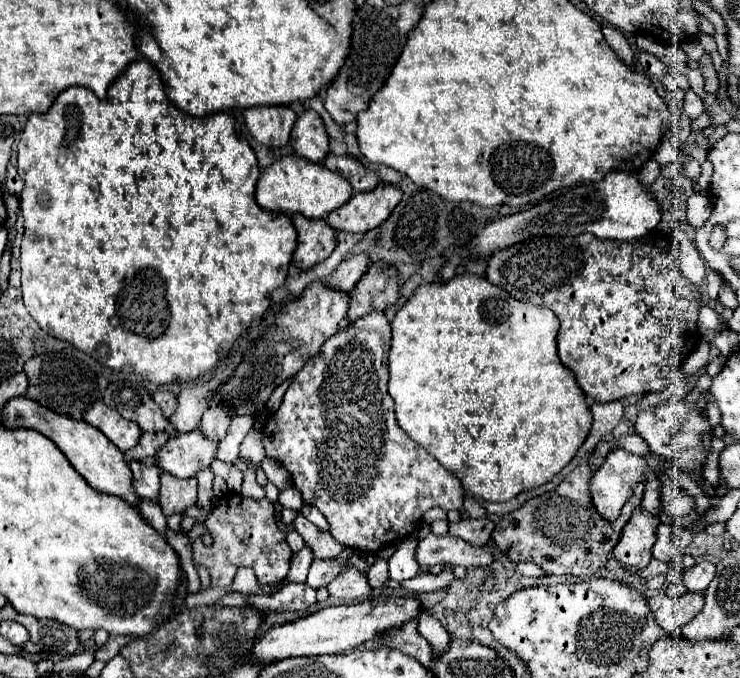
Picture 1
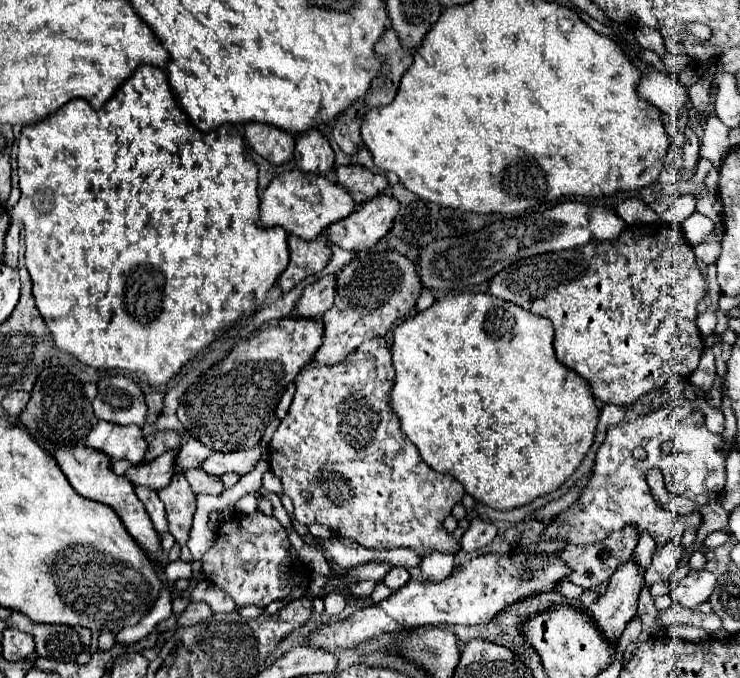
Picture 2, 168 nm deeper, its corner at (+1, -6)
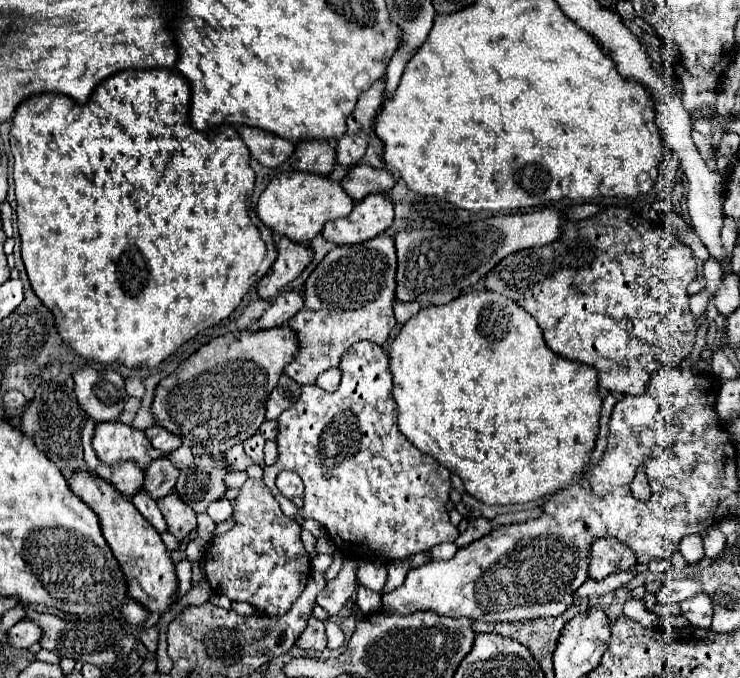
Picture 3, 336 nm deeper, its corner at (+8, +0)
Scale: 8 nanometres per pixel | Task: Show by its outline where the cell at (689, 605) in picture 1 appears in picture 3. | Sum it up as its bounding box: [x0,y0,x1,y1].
[681,595,713,629]

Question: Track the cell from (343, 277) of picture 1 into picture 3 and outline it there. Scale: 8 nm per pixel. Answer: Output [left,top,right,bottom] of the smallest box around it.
[257,291,303,329]

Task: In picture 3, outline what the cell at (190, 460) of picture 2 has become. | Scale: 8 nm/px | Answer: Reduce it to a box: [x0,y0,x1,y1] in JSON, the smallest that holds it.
[141,459,179,501]

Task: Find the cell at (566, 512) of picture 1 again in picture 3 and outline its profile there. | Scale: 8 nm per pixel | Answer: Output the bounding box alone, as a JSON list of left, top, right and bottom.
[589,537,639,581]

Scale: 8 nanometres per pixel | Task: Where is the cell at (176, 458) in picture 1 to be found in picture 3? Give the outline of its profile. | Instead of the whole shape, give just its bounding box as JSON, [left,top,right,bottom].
[93,463,143,499]

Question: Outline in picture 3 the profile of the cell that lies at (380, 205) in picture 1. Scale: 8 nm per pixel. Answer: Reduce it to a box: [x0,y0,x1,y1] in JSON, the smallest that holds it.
[321,193,393,245]

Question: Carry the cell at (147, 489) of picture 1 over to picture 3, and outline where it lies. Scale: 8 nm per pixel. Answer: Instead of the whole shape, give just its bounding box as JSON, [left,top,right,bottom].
[133,493,167,533]

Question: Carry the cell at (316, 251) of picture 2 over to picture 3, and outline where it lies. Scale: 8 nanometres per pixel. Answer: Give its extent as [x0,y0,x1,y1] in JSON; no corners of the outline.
[257,237,313,299]

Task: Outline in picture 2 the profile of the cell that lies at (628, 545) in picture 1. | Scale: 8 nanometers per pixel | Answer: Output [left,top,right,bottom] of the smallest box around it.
[586,557,644,643]

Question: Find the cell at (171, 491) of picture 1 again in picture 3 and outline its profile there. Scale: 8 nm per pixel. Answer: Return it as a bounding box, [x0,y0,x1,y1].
[157,493,195,541]

